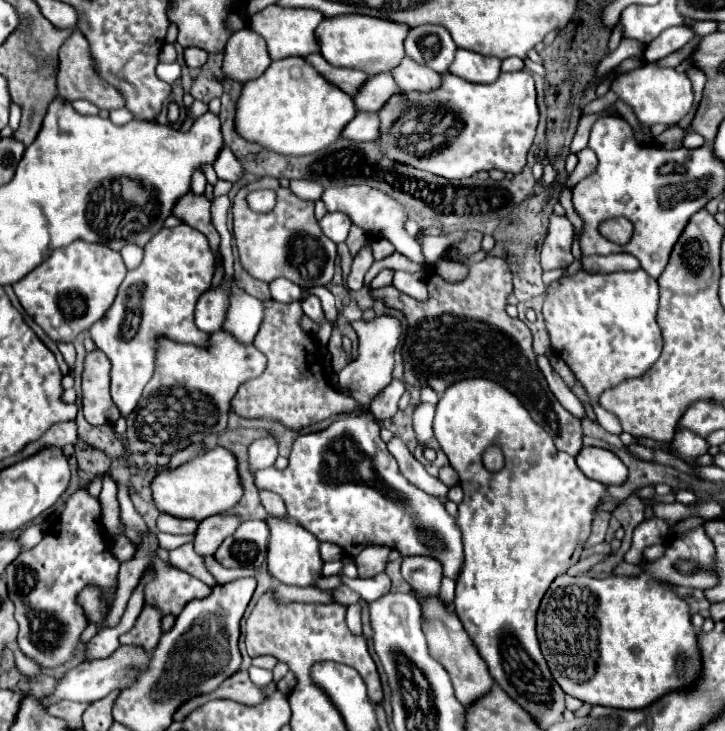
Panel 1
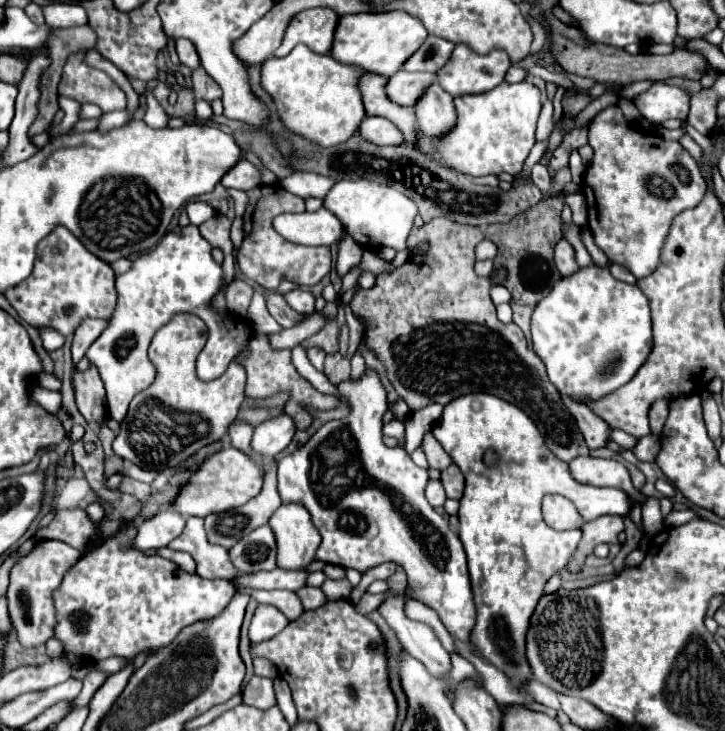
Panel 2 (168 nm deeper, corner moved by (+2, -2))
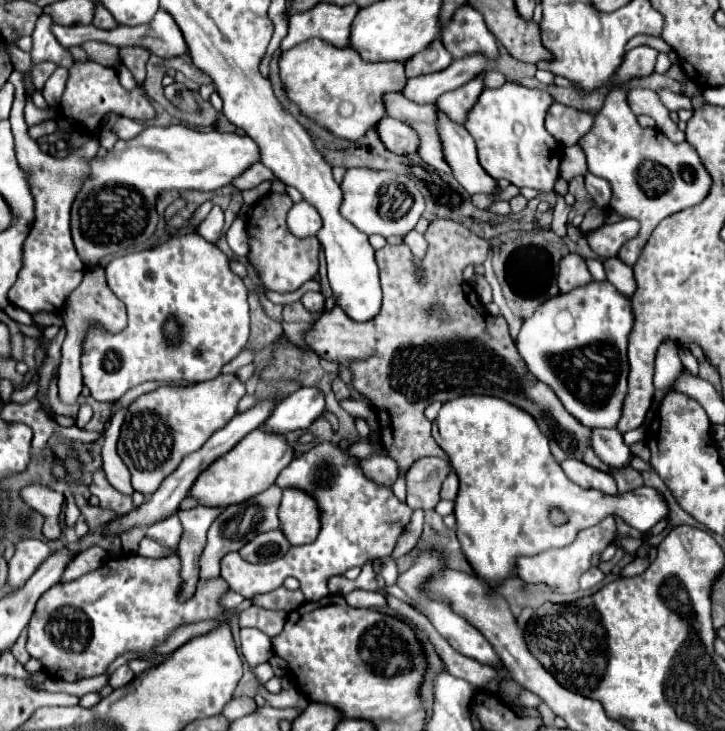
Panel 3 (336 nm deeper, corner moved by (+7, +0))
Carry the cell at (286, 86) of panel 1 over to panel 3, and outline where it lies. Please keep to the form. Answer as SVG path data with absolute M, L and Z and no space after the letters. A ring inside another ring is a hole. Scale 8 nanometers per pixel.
M319 38L305 40L295 48L283 52L279 60L279 74L281 74L281 84L287 98L301 110L301 114L313 120L315 124L319 124L335 138L343 138L343 140L357 140L363 136L363 132L373 128L383 118L383 112L385 112L381 96L385 92L401 92L407 80L401 62L375 62L375 64L363 62L353 48L349 46L335 48Z

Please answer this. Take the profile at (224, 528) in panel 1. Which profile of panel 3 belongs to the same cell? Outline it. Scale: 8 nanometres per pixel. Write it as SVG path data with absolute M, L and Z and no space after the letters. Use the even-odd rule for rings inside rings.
M275 484L271 488L267 488L265 492L241 502L241 504L233 504L227 506L211 524L209 532L207 532L207 544L203 550L203 556L200 557L199 577L206 580L209 578L217 578L219 576L219 560L221 556L225 556L227 552L235 552L239 550L243 544L247 544L255 534L259 532L267 532L267 530L275 530L279 528L279 518L277 518L277 508L281 502L281 488L277 488Z

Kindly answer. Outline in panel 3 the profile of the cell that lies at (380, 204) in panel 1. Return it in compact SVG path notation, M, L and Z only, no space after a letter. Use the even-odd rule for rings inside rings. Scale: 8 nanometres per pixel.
M351 168L345 172L341 182L343 202L341 216L355 224L367 236L405 236L411 232L425 210L423 194L419 192L415 182L409 182L405 176L393 176L393 172L377 172L371 168Z

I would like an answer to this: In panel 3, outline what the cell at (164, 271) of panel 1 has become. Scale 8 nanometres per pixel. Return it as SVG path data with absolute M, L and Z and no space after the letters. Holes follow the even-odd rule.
M183 234L183 236L171 236L167 242L151 248L151 250L143 250L143 252L133 252L133 254L127 254L127 256L121 256L121 258L115 258L113 262L109 262L105 266L105 272L107 272L107 282L109 282L109 288L115 292L115 296L127 306L127 318L129 318L129 326L119 332L119 334L107 334L103 330L91 330L87 334L87 340L85 340L85 346L83 346L83 356L81 356L81 370L83 370L83 382L87 384L87 388L91 390L91 396L95 400L101 400L101 402L113 402L113 400L119 400L129 388L133 386L139 386L143 382L149 382L149 380L155 380L155 382L179 382L179 380L185 380L185 382L203 382L203 380L213 380L221 374L221 368L233 360L247 344L249 340L249 304L247 304L247 286L243 284L243 280L231 272L229 268L229 258L211 242L207 242L205 238L201 238L199 234ZM169 316L175 316L179 318L179 322L183 324L183 340L181 344L177 346L165 346L165 338L163 338L163 322L165 318Z

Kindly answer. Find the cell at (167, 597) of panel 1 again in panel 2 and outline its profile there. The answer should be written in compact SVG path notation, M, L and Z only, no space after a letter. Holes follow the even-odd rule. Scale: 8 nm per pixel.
M126 526L118 536L106 540L98 550L82 556L62 580L62 586L54 590L56 626L54 638L62 642L64 652L78 656L84 664L96 664L112 656L136 658L140 652L154 654L162 646L174 642L182 628L194 622L216 618L236 594L236 586L230 580L206 580L198 574L190 574L178 568L174 562L160 556L148 556L140 550L128 548L128 540L136 536L134 526Z

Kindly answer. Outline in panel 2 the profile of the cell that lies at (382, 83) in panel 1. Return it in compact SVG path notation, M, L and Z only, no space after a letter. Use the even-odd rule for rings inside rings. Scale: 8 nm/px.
M398 70L398 74L390 78L386 90L388 90L388 96L394 98L396 104L414 106L414 102L418 102L418 98L422 98L426 88L432 86L434 82L436 82L436 74Z

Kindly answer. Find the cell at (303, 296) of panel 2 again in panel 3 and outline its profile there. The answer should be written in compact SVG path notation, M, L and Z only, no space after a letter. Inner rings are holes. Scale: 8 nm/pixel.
M307 292L307 294L303 294L303 298L301 298L301 304L303 304L309 312L321 312L321 310L323 310L323 302L325 302L325 298L323 298L321 292Z

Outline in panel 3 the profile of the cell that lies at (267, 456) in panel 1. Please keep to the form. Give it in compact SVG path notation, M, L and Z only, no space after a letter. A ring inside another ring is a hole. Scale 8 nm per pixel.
M299 388L295 394L279 402L259 430L269 434L287 434L307 430L325 408L323 394L317 388Z

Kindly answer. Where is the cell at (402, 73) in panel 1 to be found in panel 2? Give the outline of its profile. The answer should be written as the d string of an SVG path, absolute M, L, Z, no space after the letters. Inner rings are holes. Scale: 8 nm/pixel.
M438 84L430 86L414 108L418 118L418 128L428 138L442 138L456 124L454 102L450 94L446 94Z

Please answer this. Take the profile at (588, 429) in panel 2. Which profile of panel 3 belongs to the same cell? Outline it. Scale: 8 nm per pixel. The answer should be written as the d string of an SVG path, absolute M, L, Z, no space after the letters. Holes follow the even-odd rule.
M591 428L593 452L609 466L629 466L631 452L615 428Z

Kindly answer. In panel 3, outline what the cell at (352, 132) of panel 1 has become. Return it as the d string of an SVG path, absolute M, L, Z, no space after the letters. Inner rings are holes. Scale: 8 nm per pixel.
M385 116L375 126L375 132L379 134L379 140L385 144L385 148L389 148L391 152L417 152L417 134L413 134L413 128L399 120Z

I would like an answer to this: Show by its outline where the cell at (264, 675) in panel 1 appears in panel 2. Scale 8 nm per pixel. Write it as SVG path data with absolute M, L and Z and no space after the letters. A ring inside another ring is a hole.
M254 676L246 684L242 696L244 696L246 704L256 706L258 710L268 710L270 706L276 706L276 696L274 696L274 688L272 688L272 680L270 678Z

